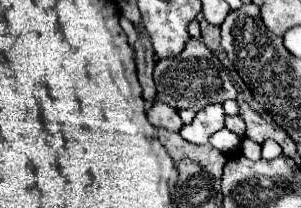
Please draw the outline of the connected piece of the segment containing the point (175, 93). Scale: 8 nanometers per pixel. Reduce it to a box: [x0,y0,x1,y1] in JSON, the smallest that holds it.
[153,38,237,112]

